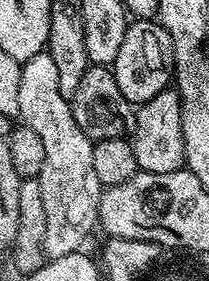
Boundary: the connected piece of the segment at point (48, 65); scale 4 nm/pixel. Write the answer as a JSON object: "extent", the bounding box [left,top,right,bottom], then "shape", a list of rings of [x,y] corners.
{"extent":[19,51,103,259],"shape":[[[48,51],[27,59],[21,66],[21,78],[19,79],[19,117],[31,131],[39,134],[43,139],[44,158],[41,176],[36,178],[39,183],[39,191],[43,191],[43,227],[41,228],[41,249],[46,258],[52,259],[71,255],[82,248],[81,245],[89,237],[89,232],[98,228],[97,212],[103,187],[95,175],[95,167],[91,160],[91,151],[94,142],[90,141],[83,131],[79,131],[79,123],[75,123],[73,106],[70,98],[59,91],[59,75],[55,63]]]}

